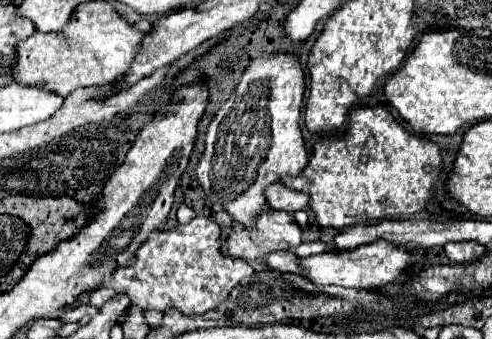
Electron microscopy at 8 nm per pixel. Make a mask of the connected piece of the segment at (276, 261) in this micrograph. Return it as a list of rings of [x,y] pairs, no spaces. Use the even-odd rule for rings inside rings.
[[[274,251],[272,255],[266,255],[264,259],[272,269],[286,271],[286,273],[300,273],[300,257],[290,251]]]

